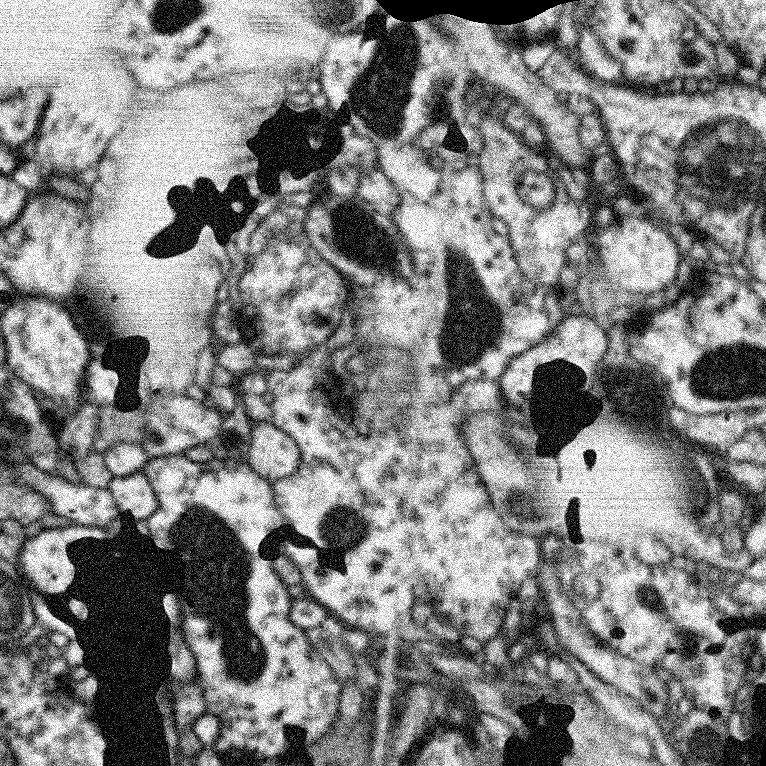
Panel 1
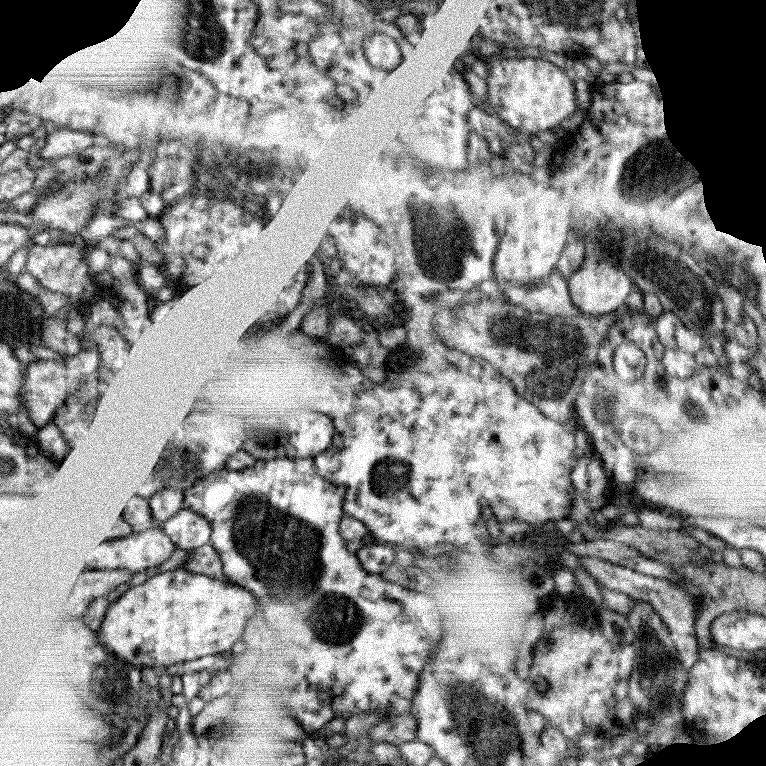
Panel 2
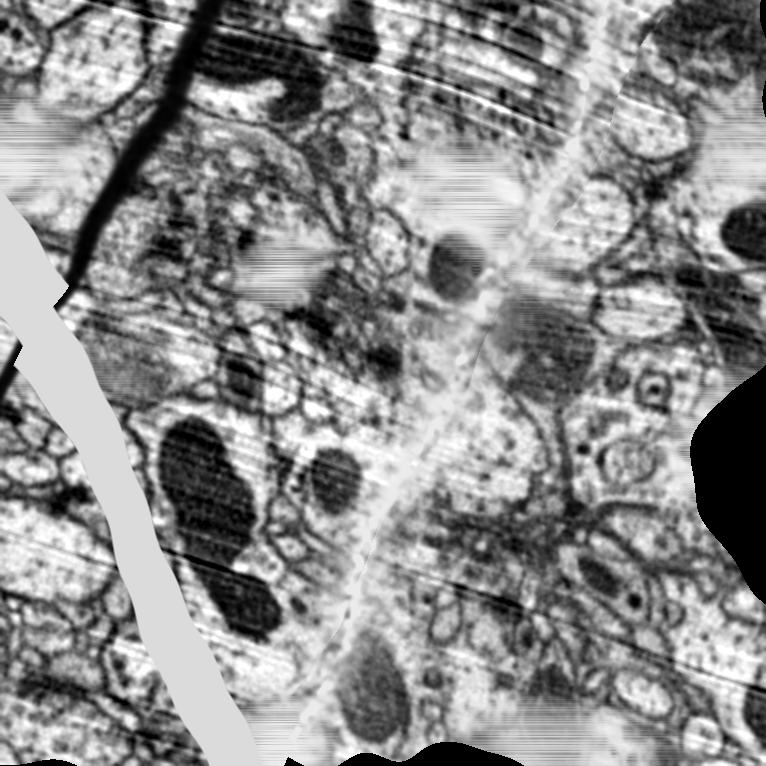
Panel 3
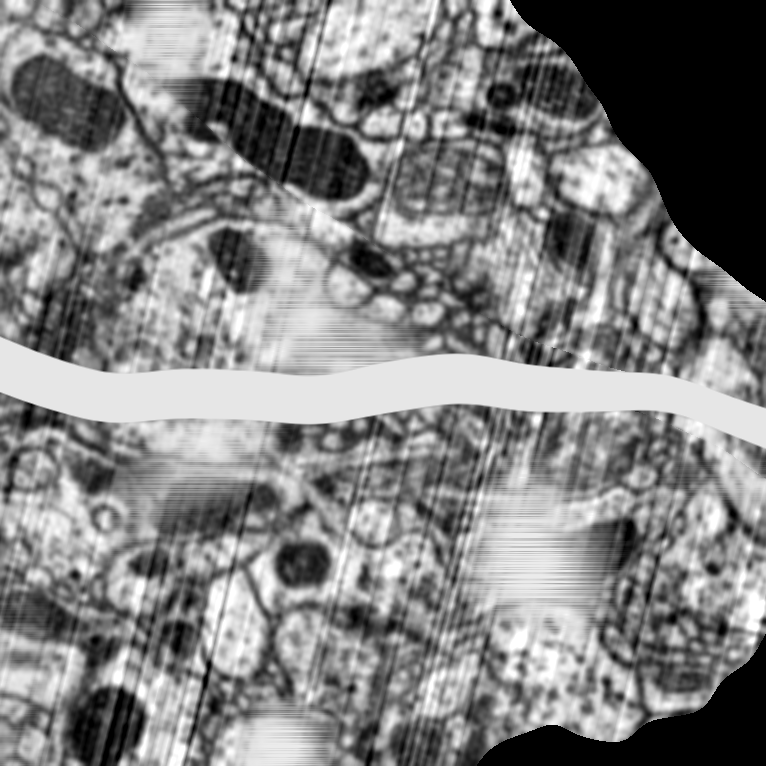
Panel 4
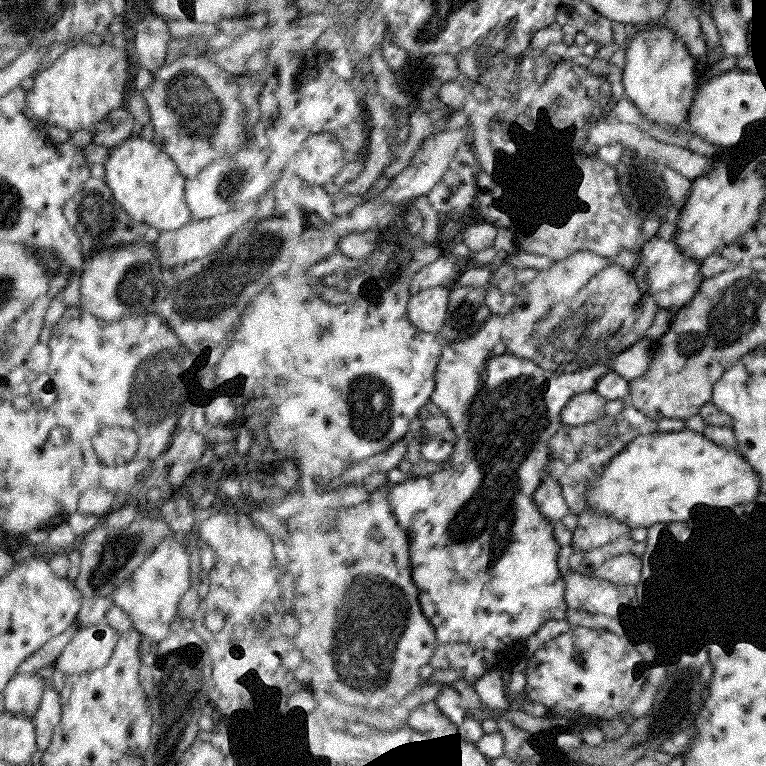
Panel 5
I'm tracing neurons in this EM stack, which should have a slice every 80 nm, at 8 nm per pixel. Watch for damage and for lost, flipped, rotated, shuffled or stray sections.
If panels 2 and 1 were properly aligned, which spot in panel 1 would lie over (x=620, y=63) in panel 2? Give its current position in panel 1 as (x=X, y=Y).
(x=732, y=257)

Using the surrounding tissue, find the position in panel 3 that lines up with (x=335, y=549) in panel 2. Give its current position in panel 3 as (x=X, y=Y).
(x=264, y=527)

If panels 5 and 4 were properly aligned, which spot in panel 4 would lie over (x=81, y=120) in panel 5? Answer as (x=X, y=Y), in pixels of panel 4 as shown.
(x=234, y=727)

